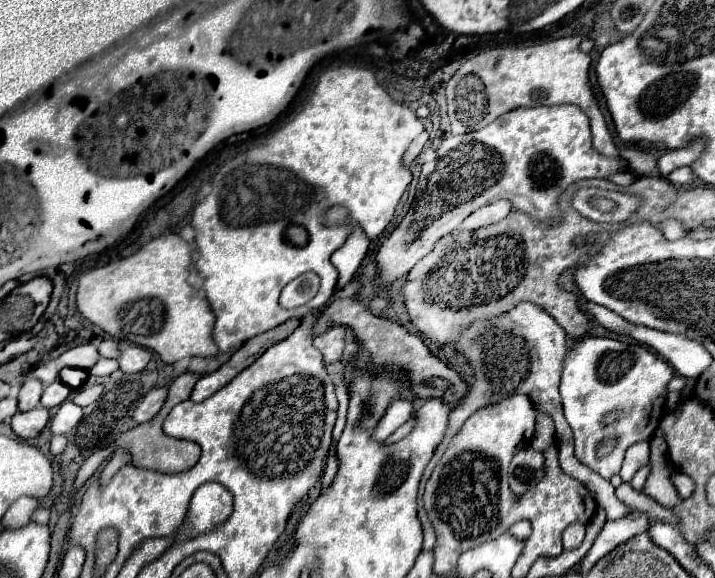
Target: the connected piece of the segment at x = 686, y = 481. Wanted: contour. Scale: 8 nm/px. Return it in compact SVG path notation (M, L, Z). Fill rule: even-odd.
M672 471L670 481L672 481L672 485L676 487L676 491L680 493L680 497L690 497L690 495L692 495L692 491L694 491L694 481L692 481L688 475L678 473L678 471Z

